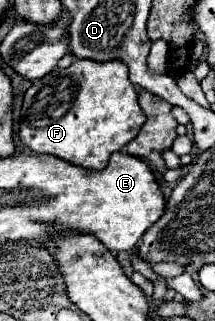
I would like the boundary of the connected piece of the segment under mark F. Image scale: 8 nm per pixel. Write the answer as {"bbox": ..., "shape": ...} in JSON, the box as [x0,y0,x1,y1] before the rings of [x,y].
{"bbox":[20,60,146,170],"shape":[[[76,60],[68,68],[56,68],[48,76],[34,80],[24,94],[22,116],[20,116],[20,140],[36,154],[52,154],[74,166],[104,170],[112,152],[122,150],[144,124],[146,114],[138,104],[136,90],[128,80],[128,68],[124,64],[96,64],[94,60]]]}

